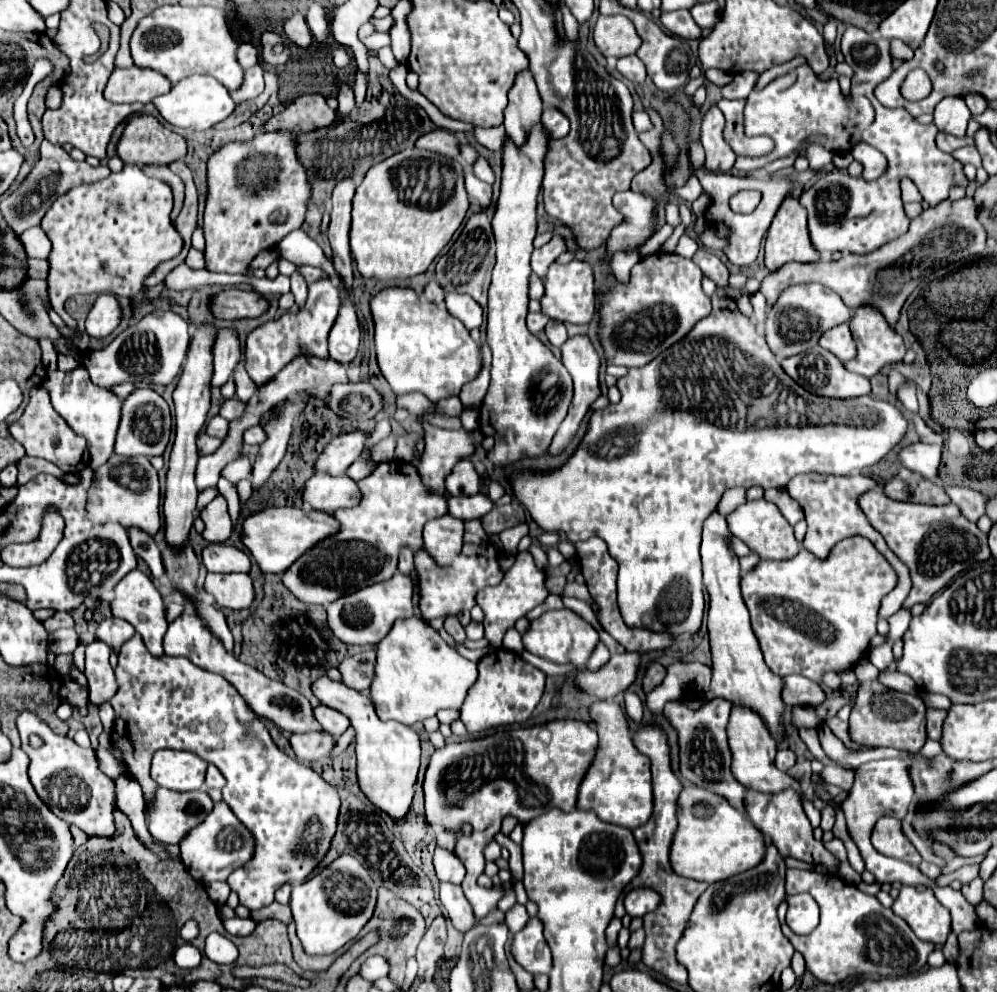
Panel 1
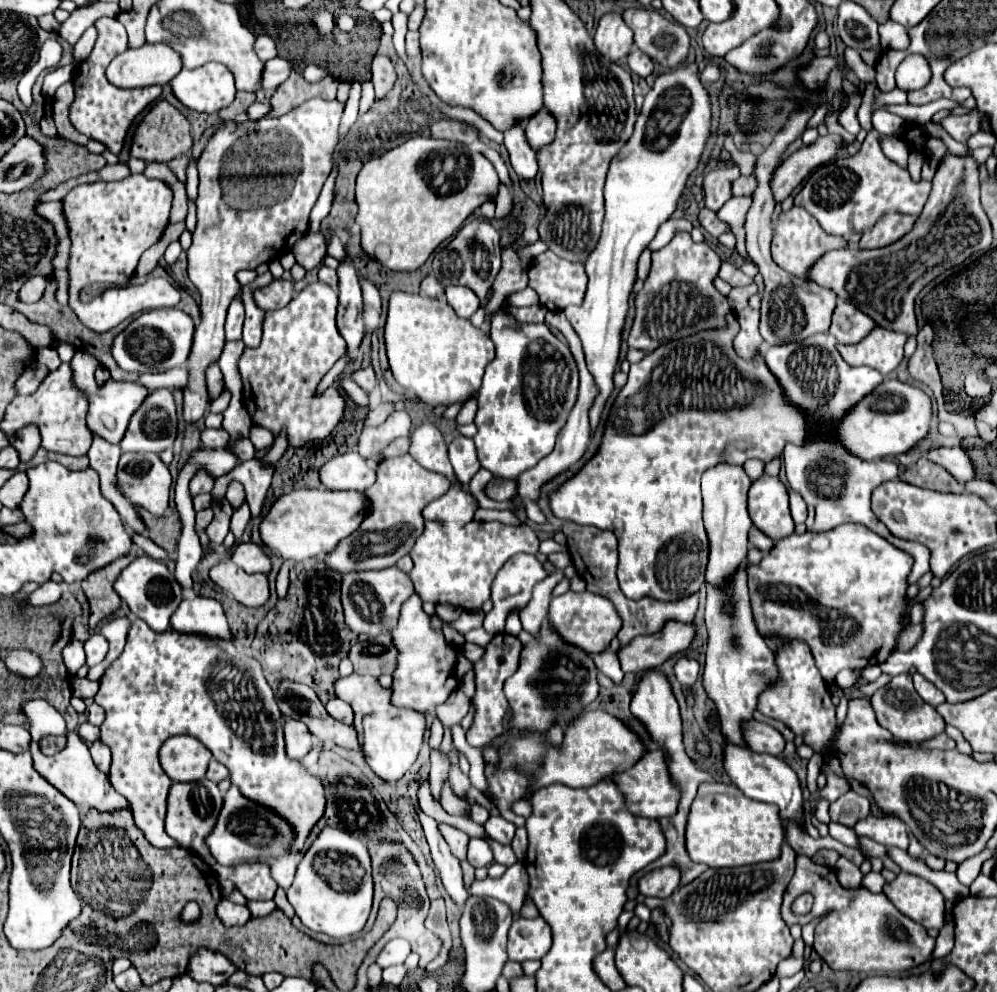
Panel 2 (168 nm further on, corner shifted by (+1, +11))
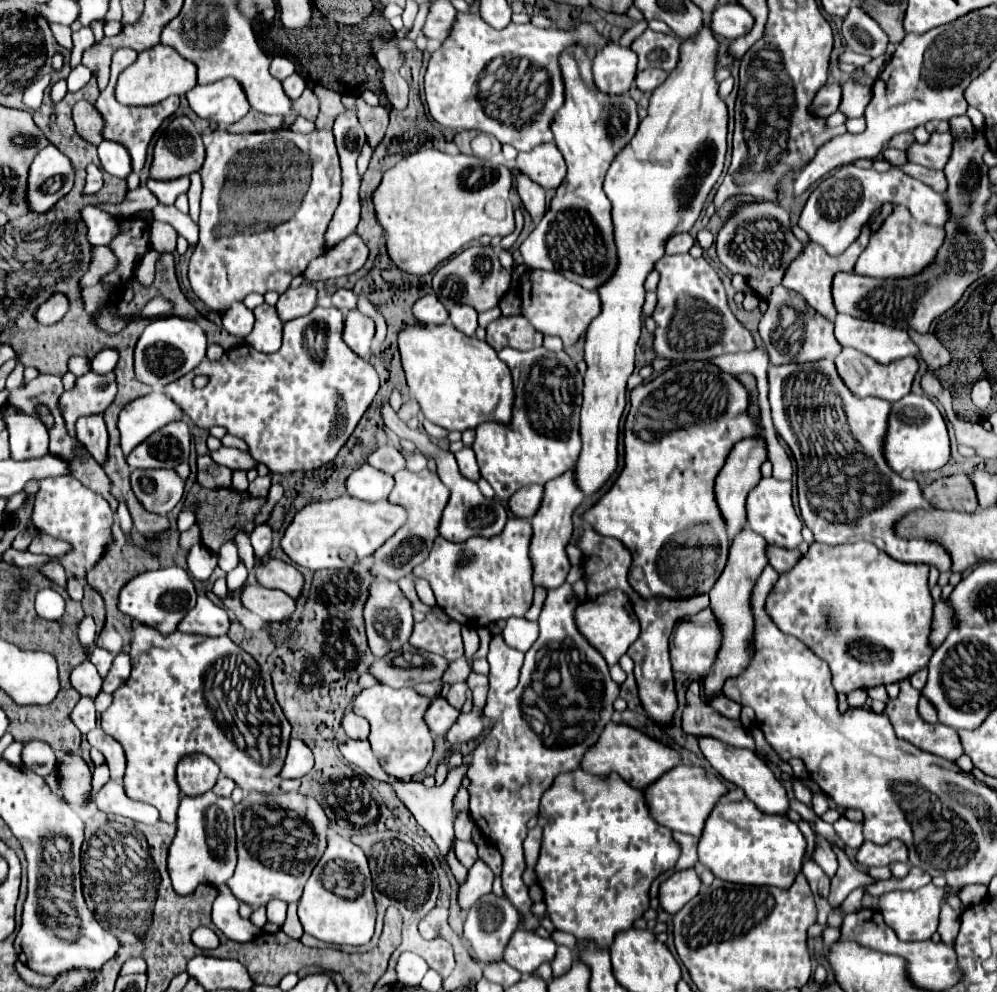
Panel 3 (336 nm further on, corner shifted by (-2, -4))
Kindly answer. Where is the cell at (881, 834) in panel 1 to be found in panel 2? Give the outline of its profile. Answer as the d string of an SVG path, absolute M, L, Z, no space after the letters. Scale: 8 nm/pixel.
M869 814L865 820L859 820L855 824L855 832L859 836L869 836L871 840L875 840L883 846L897 846L901 850L907 850L907 846L909 846L905 824L895 816L875 818Z

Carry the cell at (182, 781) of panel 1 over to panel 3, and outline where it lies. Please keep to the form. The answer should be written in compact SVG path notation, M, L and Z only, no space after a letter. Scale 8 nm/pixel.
M188 755L178 763L178 785L186 795L202 795L216 785L218 765L206 755Z

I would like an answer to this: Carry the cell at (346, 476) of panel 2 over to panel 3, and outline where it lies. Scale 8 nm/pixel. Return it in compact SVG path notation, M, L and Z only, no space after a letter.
M368 463L356 469L346 481L346 493L364 501L386 499L392 487L394 487L394 477L380 469L374 469Z

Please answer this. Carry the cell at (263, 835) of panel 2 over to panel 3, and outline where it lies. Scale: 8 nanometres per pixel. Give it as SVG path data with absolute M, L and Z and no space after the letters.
M252 791L238 805L234 805L234 811L238 865L232 877L232 893L242 903L257 909L251 914L250 920L261 929L268 922L265 907L270 899L282 899L286 903L296 903L300 899L302 889L312 873L310 867L314 869L326 851L330 817L314 797L282 791L272 795L260 795Z

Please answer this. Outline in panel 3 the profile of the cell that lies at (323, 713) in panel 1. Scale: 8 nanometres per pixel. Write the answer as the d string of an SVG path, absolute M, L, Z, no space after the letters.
M346 713L342 719L342 729L350 739L366 739L368 737L368 721L364 717L358 717L356 713Z

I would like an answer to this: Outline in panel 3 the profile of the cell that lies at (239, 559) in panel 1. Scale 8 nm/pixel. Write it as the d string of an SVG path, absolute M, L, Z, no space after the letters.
M268 559L266 563L258 565L256 579L264 587L288 593L292 599L298 599L302 595L304 575L294 565L288 565L282 559Z

